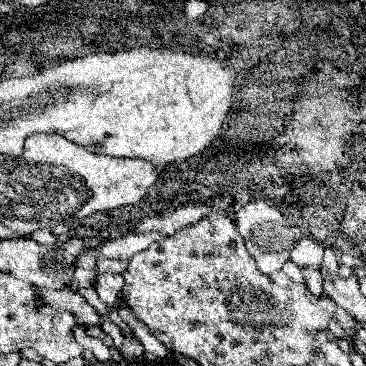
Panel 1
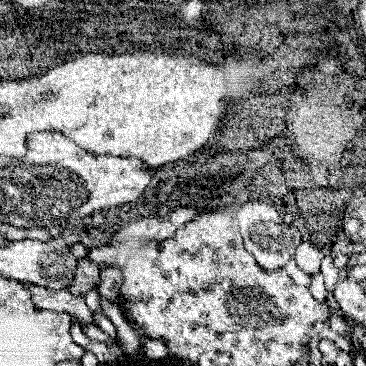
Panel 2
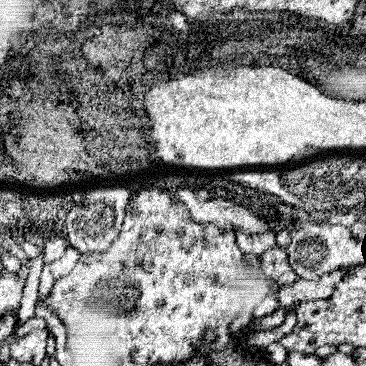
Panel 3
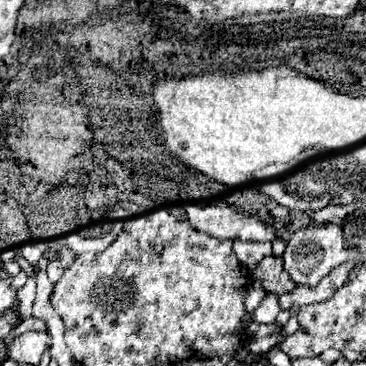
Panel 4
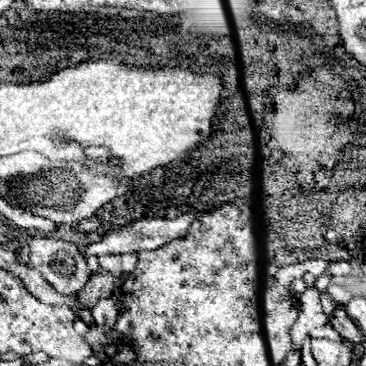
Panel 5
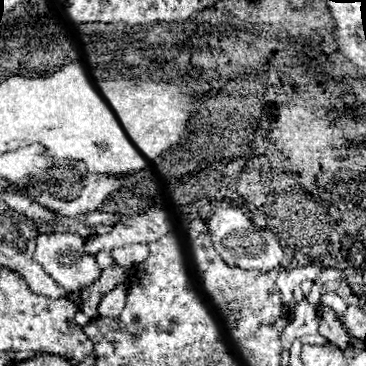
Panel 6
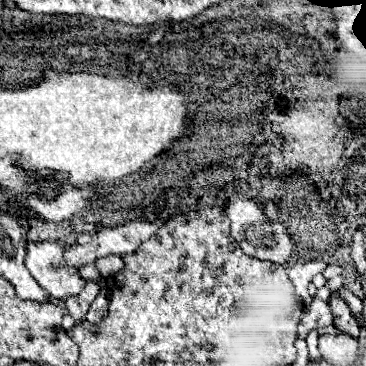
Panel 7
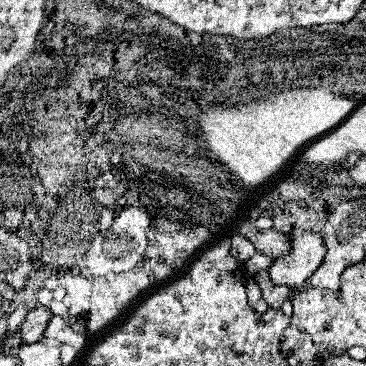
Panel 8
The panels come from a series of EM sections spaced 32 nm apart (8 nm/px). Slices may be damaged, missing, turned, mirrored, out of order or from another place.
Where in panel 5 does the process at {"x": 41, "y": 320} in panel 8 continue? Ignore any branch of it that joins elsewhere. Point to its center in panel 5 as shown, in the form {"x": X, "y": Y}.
{"x": 348, "y": 330}

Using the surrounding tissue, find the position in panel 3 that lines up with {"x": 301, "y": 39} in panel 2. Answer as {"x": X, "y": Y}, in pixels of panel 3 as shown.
{"x": 65, "y": 55}

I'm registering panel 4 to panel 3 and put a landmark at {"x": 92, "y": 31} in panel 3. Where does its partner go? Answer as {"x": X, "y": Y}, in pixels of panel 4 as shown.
{"x": 93, "y": 23}

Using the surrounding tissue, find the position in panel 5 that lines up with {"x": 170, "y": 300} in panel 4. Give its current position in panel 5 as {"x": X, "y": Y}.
{"x": 208, "y": 310}

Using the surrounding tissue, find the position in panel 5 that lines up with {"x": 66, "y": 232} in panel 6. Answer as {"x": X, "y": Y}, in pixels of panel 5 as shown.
{"x": 60, "y": 238}

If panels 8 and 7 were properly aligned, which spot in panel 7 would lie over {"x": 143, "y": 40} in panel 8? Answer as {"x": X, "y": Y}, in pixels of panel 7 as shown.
{"x": 230, "y": 32}

